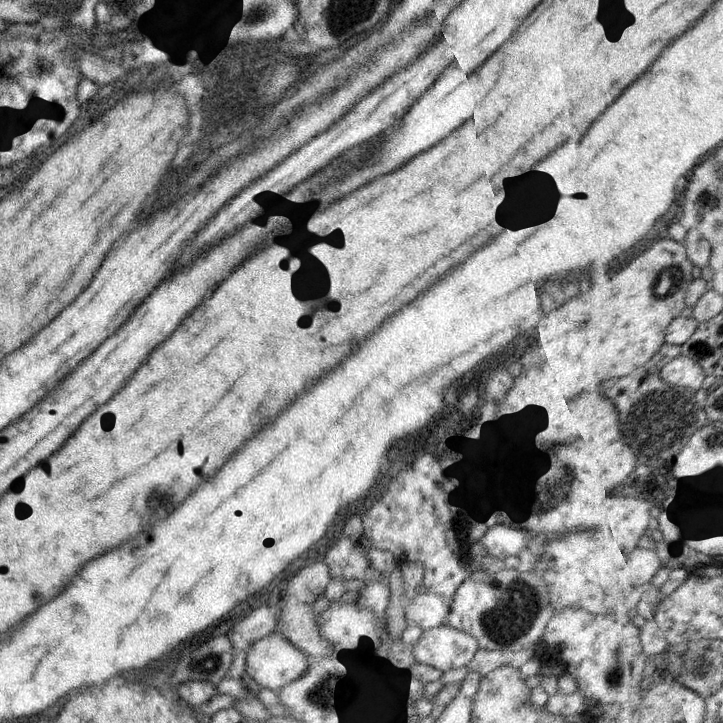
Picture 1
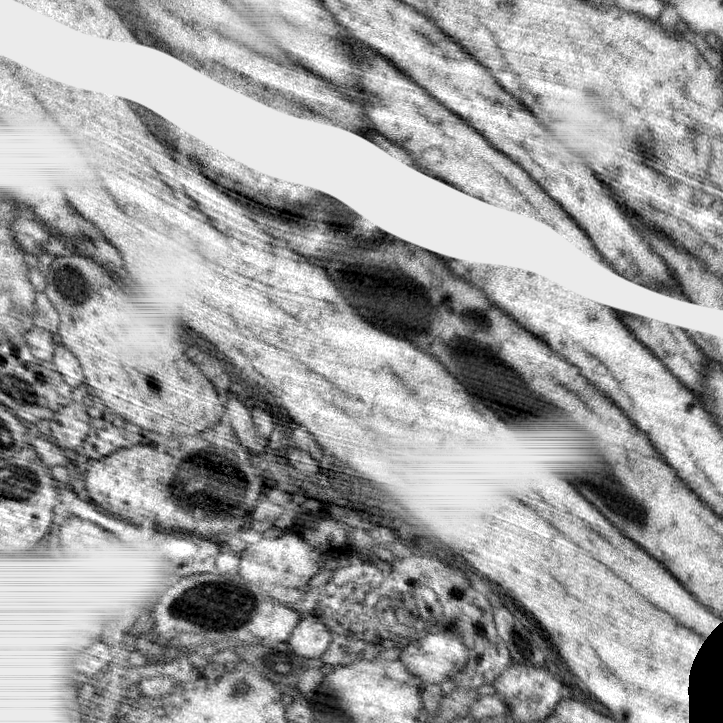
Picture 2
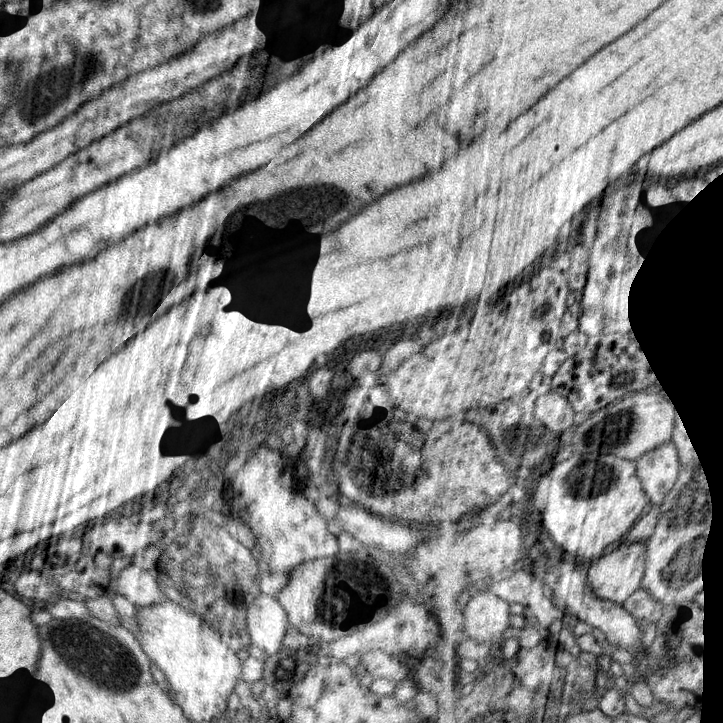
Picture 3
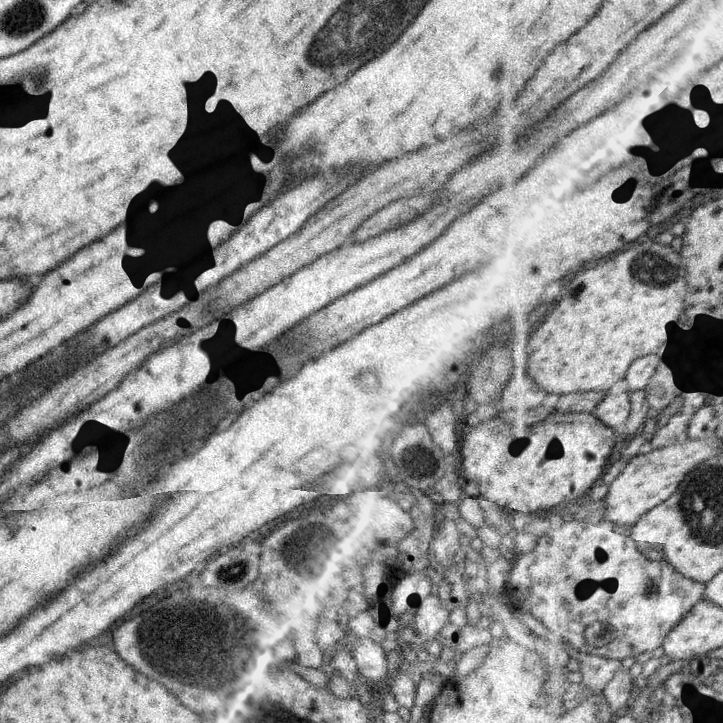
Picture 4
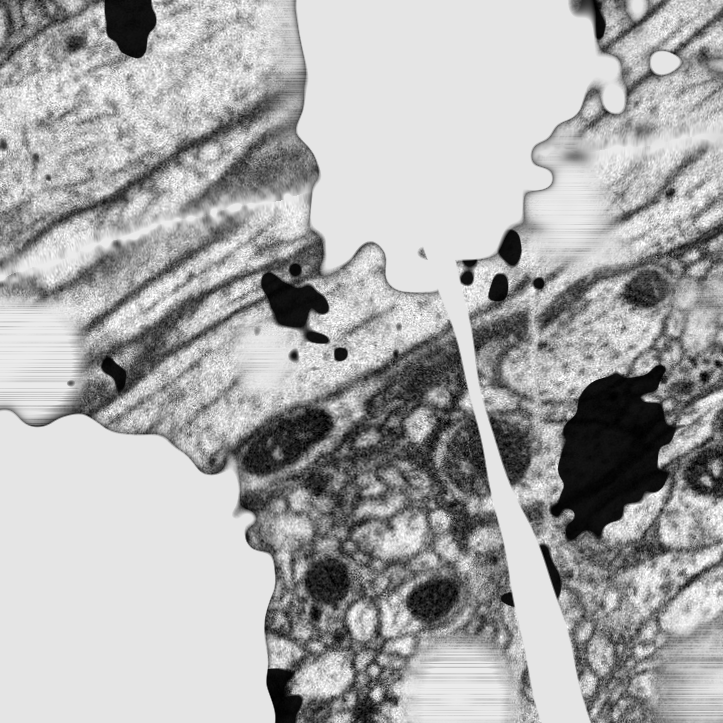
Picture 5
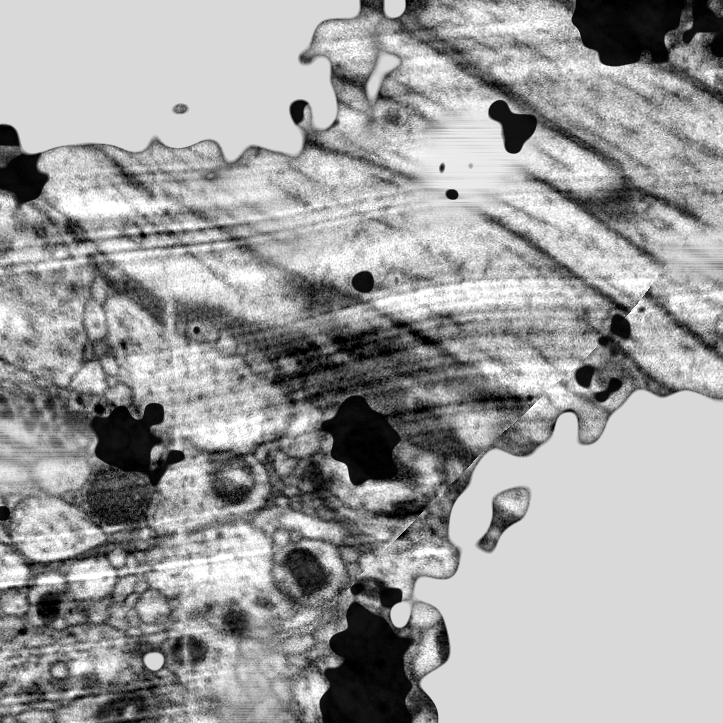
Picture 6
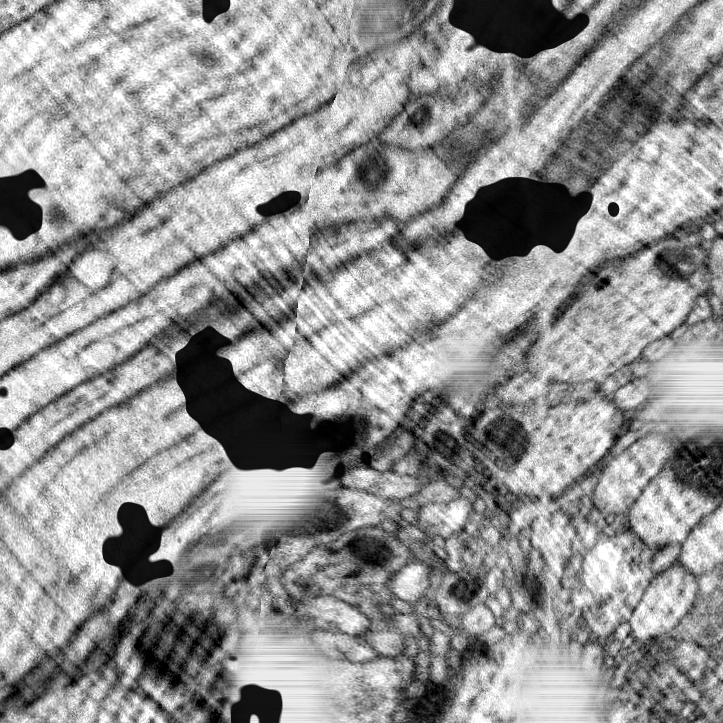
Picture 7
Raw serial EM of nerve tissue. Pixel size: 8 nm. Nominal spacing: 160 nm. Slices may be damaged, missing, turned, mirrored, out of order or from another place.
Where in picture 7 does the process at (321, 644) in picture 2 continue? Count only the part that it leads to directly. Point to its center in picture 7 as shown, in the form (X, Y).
(412, 582)

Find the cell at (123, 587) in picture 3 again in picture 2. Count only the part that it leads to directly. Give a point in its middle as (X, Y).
(439, 656)

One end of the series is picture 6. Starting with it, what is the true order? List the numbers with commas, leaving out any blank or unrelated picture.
6, 1, 3, 2, 5, 7, 4

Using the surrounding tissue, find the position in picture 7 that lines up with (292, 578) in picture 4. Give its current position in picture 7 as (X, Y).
(283, 541)

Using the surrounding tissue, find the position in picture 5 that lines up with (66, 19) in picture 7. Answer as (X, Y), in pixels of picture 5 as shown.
(60, 41)

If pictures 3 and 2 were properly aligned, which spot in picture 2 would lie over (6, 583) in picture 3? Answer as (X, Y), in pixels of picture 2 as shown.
(571, 695)

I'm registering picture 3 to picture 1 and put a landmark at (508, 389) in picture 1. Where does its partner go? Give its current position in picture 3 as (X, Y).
(376, 357)

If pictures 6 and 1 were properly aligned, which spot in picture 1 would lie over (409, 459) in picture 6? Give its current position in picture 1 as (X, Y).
(376, 501)

